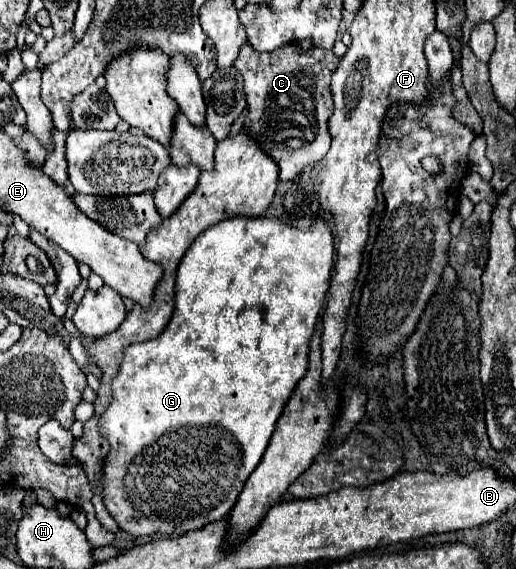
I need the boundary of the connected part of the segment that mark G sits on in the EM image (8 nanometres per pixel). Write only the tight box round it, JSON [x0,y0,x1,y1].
[99,217,333,537]

